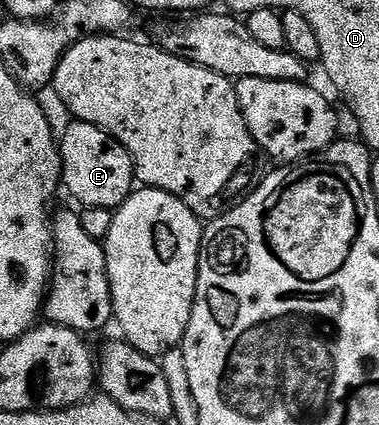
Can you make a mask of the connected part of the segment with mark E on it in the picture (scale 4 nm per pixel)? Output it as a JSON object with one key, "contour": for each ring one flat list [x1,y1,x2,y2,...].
{"contour":[[72,120,70,124,58,142,62,184,80,201,80,206,118,209,137,185,135,164,129,151,101,131,101,127,93,127,93,123]]}

